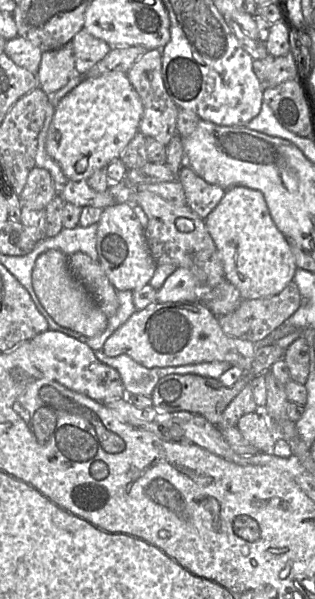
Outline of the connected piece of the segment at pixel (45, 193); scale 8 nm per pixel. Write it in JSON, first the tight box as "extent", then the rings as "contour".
{"extent":[19,166,57,210],"contour":[[[35,166],[29,172],[19,197],[23,206],[33,210],[44,210],[56,194],[57,188],[50,173]]]}

